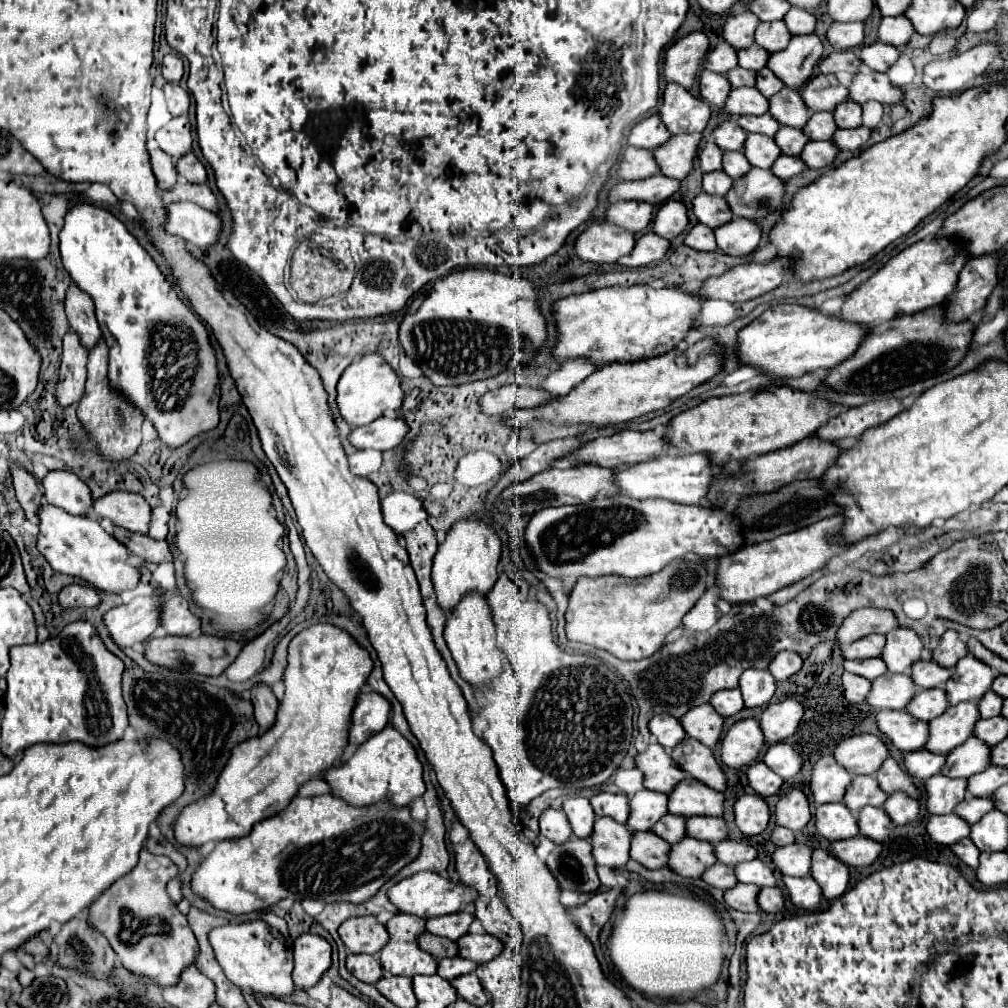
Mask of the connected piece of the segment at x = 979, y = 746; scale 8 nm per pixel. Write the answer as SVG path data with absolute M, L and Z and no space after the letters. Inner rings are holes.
M969 738L947 756L943 772L951 778L971 778L991 766L991 746L979 738Z

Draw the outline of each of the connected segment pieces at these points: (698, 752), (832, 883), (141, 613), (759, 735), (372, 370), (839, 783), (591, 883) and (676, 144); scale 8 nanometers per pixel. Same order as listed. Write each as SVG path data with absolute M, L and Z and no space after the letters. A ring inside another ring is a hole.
M687 736L683 742L679 742L673 748L671 756L693 778L701 780L703 784L707 784L719 792L727 790L727 776L725 776L723 768L719 766L719 762L715 760L713 750L703 746L699 740Z
M813 850L811 876L819 882L827 900L839 898L849 886L849 868L827 850Z
M157 586L149 594L133 598L129 604L121 604L105 612L103 620L113 640L121 648L127 648L139 640L151 638L151 634L161 626L163 602L173 594L177 594L177 590Z
M747 718L739 720L729 728L721 742L721 760L729 768L749 766L757 760L761 748L765 746L765 736L759 726L759 720Z
M369 352L363 354L359 360L351 362L347 370L341 374L337 384L337 406L343 418L349 426L365 426L371 424L375 418L383 416L383 412L395 412L403 404L403 390L401 390L401 378L397 372L387 364L387 360L377 354Z
M823 756L817 760L811 776L811 792L817 804L841 802L849 786L851 774L837 764L833 756Z
M571 838L565 844L555 846L547 856L547 866L563 890L597 892L601 886L587 840Z
M679 134L671 136L669 142L659 146L659 150L655 150L653 154L655 160L659 162L661 174L675 180L683 180L693 168L699 142L701 134Z

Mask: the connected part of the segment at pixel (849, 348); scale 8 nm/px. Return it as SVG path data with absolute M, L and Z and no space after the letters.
M777 304L767 308L757 320L739 332L737 354L743 364L757 366L773 378L797 378L819 368L833 368L859 350L867 338L867 326L823 314L817 308L801 304Z

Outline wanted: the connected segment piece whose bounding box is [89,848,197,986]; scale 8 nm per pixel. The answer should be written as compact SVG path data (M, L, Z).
M143 848L137 866L111 884L89 908L89 922L107 936L123 966L161 986L175 984L181 970L197 954L197 942L187 926L187 918L169 900L165 890L177 872L179 868L169 856L157 856Z

